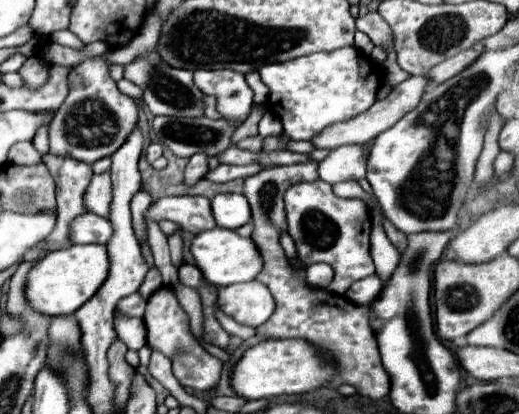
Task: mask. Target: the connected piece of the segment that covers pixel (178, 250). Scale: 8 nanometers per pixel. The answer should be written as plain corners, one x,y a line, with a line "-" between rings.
177,232
169,236
169,248
171,248
171,262
175,268
181,268
183,264
183,232

